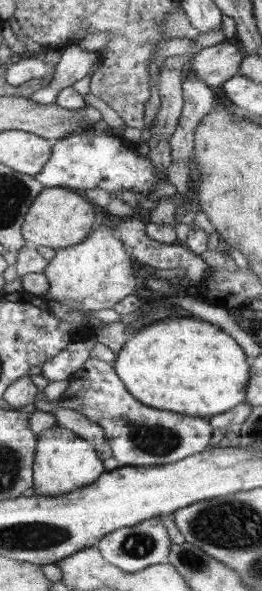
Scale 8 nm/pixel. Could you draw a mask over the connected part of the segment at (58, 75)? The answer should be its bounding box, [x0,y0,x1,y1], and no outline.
[29,43,101,105]

